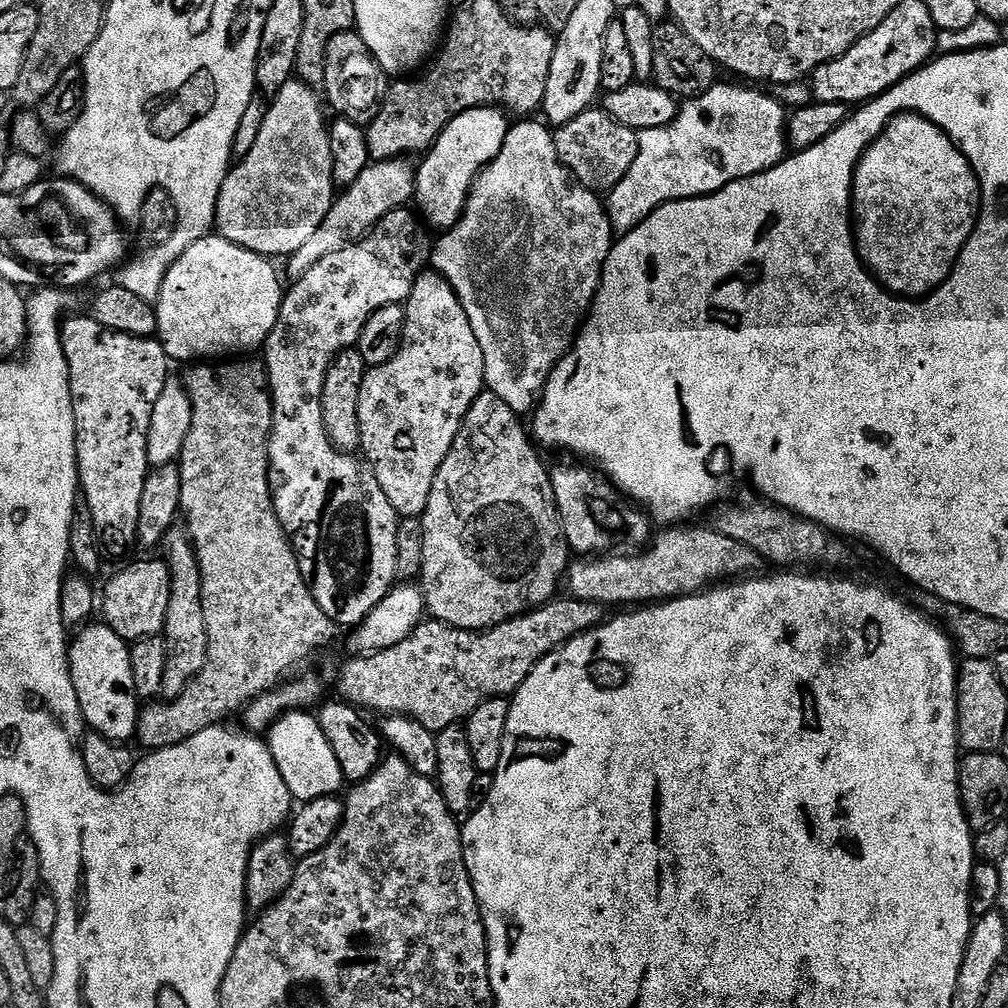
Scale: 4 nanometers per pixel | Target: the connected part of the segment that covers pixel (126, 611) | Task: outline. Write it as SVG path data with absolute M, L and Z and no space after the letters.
M163 559L140 560L137 564L128 564L117 576L112 576L102 588L102 612L104 608L103 623L108 624L124 640L135 642L145 640L151 636L160 636L166 622L166 606L170 606L170 570Z

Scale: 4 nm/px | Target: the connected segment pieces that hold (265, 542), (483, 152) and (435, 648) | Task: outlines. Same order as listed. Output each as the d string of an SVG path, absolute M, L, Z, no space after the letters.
M240 358L235 362L220 362L213 366L208 362L200 362L182 376L182 383L188 390L188 397L192 403L192 417L190 418L190 434L186 434L186 446L182 446L182 454L178 461L178 467L182 474L182 498L180 510L183 523L186 525L189 540L192 541L192 549L196 551L198 566L200 567L200 581L202 582L202 610L206 614L206 626L208 627L208 657L206 666L186 686L186 690L178 698L167 702L152 702L140 713L140 721L136 723L135 739L140 740L144 750L157 748L169 748L178 742L186 742L186 738L194 738L194 734L202 734L202 730L214 728L225 723L227 716L243 713L248 707L248 701L258 698L263 692L277 688L281 682L287 681L293 675L292 672L299 664L304 664L319 648L332 644L336 640L338 625L314 602L312 591L308 589L308 583L300 573L300 563L296 561L296 551L288 541L282 522L278 522L278 514L274 510L272 491L268 485L268 436L272 432L272 393L268 390L268 373L263 363L256 364L252 358Z
M495 105L463 111L443 128L442 134L421 159L422 164L417 165L414 204L433 229L449 231L460 221L477 174L502 150L510 127L506 118L507 113Z
M557 598L542 608L533 608L523 616L515 616L512 620L483 632L467 632L428 618L409 636L402 638L398 646L390 646L390 650L371 654L356 654L353 655L353 660L346 661L340 668L340 696L357 709L373 708L376 712L384 712L385 717L408 716L431 732L441 732L446 726L464 724L488 699L511 697L522 686L522 682L526 682L534 666L542 662L542 658L564 644L569 644L575 636L581 636L603 624L606 619L604 612L606 608L603 604Z

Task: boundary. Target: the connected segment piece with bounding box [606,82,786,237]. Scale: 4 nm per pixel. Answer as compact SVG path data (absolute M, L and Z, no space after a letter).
M718 82L706 94L695 96L692 100L683 101L680 104L680 112L674 118L674 122L670 122L666 126L658 126L654 130L646 130L639 133L640 141L638 142L638 158L634 158L634 166L630 166L630 170L626 174L626 178L622 178L622 182L618 182L618 186L614 186L612 191L607 193L606 207L608 210L608 221L612 227L613 233L617 237L630 234L630 230L634 230L642 222L646 222L646 218L650 218L650 214L654 214L654 210L658 210L664 204L668 204L671 200L693 200L695 196L708 196L711 192L722 190L730 182L741 180L742 178L750 178L759 172L770 170L774 165L779 164L786 156L786 108L776 99L775 95L764 92L755 92L755 87L744 86L748 88L739 88L736 84L724 84Z

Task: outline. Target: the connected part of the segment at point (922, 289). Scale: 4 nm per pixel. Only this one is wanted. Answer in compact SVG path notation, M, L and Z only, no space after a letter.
M900 108L900 112L892 112L888 120L884 120L884 128L860 148L860 156L856 156L856 164L852 164L852 176L848 176L848 240L852 240L852 256L856 256L856 264L860 264L860 272L892 300L892 304L928 304L928 300L936 300L944 288L948 288L948 280L956 276L956 268L960 268L960 260L964 260L964 252L968 252L968 244L972 244L972 236L980 232L980 220L984 220L984 212L988 212L988 196L984 196L984 176L976 172L976 164L972 164L972 156L964 152L964 144L944 128L944 124L936 124L928 112L920 112L920 108Z

